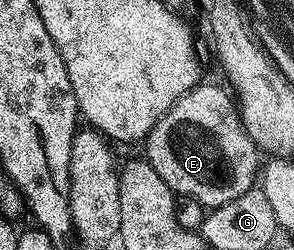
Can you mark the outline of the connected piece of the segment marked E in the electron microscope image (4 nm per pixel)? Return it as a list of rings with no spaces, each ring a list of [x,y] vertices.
[[[199,84],[193,86],[184,96],[180,96],[180,100],[176,100],[176,104],[172,104],[170,111],[150,129],[150,133],[144,139],[145,146],[144,157],[152,164],[152,168],[156,168],[160,180],[164,180],[164,184],[168,184],[168,188],[174,191],[175,195],[192,196],[196,200],[200,200],[200,204],[207,208],[223,206],[224,204],[228,204],[228,200],[236,200],[236,196],[244,196],[244,192],[255,189],[256,183],[260,178],[260,161],[258,162],[259,147],[256,145],[254,139],[251,138],[250,131],[243,126],[242,116],[235,99],[233,97],[229,98],[218,86]]]

